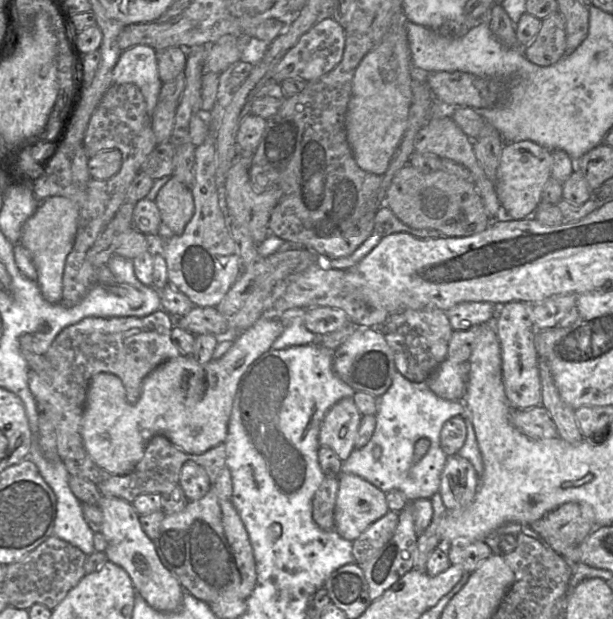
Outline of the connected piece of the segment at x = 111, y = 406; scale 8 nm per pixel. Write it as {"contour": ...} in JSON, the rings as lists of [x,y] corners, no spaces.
{"contour":[[[290,309],[280,318],[258,319],[250,328],[238,335],[232,346],[219,359],[199,364],[192,355],[179,355],[156,367],[143,381],[140,399],[136,406],[130,406],[126,390],[119,377],[111,373],[99,373],[89,382],[81,435],[90,458],[102,469],[113,475],[130,473],[144,456],[148,442],[156,435],[167,437],[176,447],[189,454],[203,454],[224,443],[228,422],[233,408],[239,382],[249,366],[271,349],[274,341],[283,332],[293,314],[306,309]]]}

